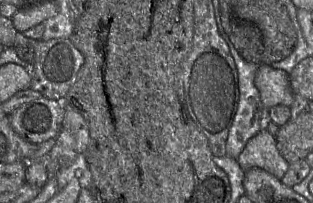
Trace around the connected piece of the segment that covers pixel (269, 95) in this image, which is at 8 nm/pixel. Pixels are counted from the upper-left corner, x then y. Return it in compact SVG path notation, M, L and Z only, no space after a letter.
M267 64L259 65L254 83L263 104L262 129L266 129L267 124L271 122L269 110L276 105L290 107L295 95L291 89L289 74Z

